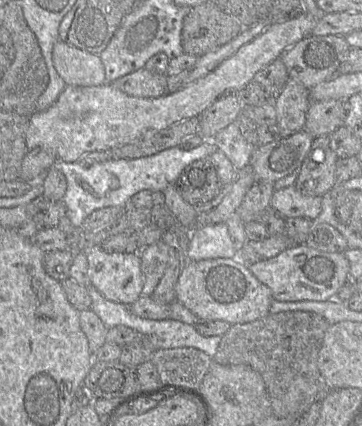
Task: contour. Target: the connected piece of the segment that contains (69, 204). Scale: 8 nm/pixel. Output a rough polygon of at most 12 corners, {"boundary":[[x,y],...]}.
{"boundary":[[171,147],[134,159],[55,161],[76,227],[93,211],[129,206],[176,184],[218,147]]}

